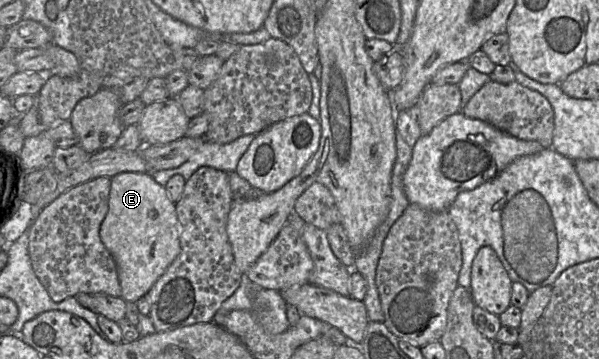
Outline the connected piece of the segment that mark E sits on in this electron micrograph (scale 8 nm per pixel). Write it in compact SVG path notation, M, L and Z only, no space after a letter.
M123 172L111 177L109 209L99 234L116 262L121 297L127 302L146 295L181 250L175 203L151 173Z

